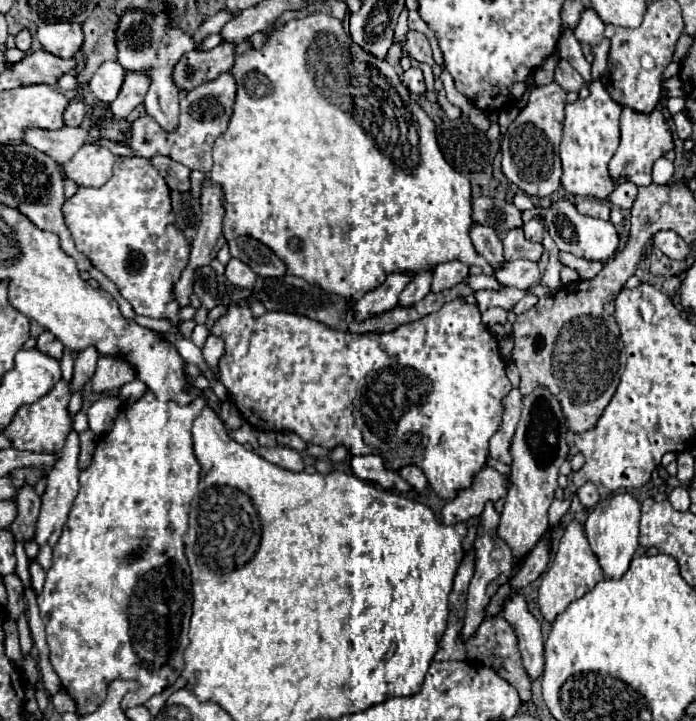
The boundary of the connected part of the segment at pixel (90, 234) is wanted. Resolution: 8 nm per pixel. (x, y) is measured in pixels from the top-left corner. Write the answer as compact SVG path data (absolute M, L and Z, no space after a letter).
M118 156L114 164L114 176L100 188L78 188L78 192L64 202L62 212L76 248L88 256L94 268L98 268L118 286L120 294L132 304L136 315L161 319L170 311L167 308L173 306L173 323L179 325L180 309L173 288L188 264L190 242L186 240L184 232L176 228L170 206L170 190L158 170L152 168L148 158Z

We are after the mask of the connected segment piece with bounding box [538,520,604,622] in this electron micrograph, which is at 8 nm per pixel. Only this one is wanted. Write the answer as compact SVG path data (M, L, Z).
M572 520L566 524L564 528L564 534L560 538L560 544L558 544L558 550L554 554L554 560L550 564L550 568L546 570L544 574L544 580L542 580L542 586L540 586L540 592L538 592L538 604L540 604L540 612L544 616L544 620L552 622L560 612L566 610L566 606L580 598L582 594L586 594L588 590L594 588L596 582L600 582L604 578L602 574L602 568L586 540L586 534L584 534L584 528L578 520Z

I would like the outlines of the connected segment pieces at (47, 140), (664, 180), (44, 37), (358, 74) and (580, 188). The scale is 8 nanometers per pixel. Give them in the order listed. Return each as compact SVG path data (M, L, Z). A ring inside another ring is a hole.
M60 128L54 132L48 130L28 130L26 132L26 144L34 146L36 150L48 154L58 164L64 164L70 160L80 146L84 146L88 138L88 132L82 128Z
M660 158L656 164L654 164L654 170L652 170L652 180L656 184L668 184L670 178L674 174L674 166L672 162L668 162L666 158Z
M70 22L42 24L36 32L36 38L46 52L60 56L60 58L72 58L84 42L82 28Z
M314 12L314 14L308 14L304 18L294 18L290 22L284 22L284 24L272 24L264 32L266 32L264 46L254 48L248 40L240 42L236 46L236 64L232 68L232 76L234 76L236 86L238 86L236 100L234 100L228 130L222 136L218 136L218 140L212 146L214 168L210 172L210 180L214 184L222 186L224 210L226 210L224 220L222 220L226 244L218 252L217 259L222 264L227 264L232 258L228 242L238 238L238 236L254 236L256 240L260 240L262 244L266 244L268 248L274 250L274 254L288 266L288 272L292 276L304 278L308 284L316 284L316 286L320 286L320 288L324 288L328 292L340 294L344 298L354 298L354 300L358 300L366 292L378 288L386 280L386 276L392 274L392 272L434 270L436 264L450 262L450 260L460 260L464 264L470 264L470 266L476 264L476 266L482 268L484 274L493 276L493 267L474 250L472 240L468 236L468 230L470 230L470 224L472 224L470 180L464 178L462 174L458 174L444 160L444 156L440 152L440 146L438 146L438 140L436 140L434 122L408 96L408 90L402 86L396 70L386 60L378 59L376 56L366 54L364 50L360 50L360 56L350 58L346 68L342 68L346 72L340 74L340 42L352 42L352 40L348 40L342 34L342 32L346 32L342 28L342 22L336 20L334 16L330 16L328 12ZM310 50L314 52L314 54L308 54L314 76L310 76L310 68L306 68L306 52L310 52ZM340 94L346 94L344 100L348 102L348 108L338 108L340 106Z
M592 80L590 96L586 100L566 104L560 158L562 158L562 186L568 194L604 200L618 186L618 182L610 180L606 166L620 142L620 128L618 128L620 112L622 108L616 102L612 102L610 94L598 80Z

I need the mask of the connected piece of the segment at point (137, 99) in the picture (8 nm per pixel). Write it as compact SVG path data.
M128 72L118 98L110 104L110 110L112 110L114 118L116 120L128 118L128 114L138 104L142 104L144 96L146 96L146 88L150 88L150 76L138 74L138 72Z

